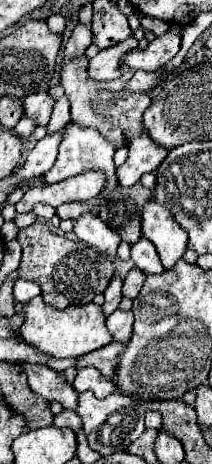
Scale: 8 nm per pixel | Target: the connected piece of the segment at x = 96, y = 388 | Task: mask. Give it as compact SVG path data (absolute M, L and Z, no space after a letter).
M84 367L84 369L78 369L78 375L72 383L74 391L78 393L84 393L84 391L92 391L98 399L114 393L114 383L110 379L106 379L96 367Z

